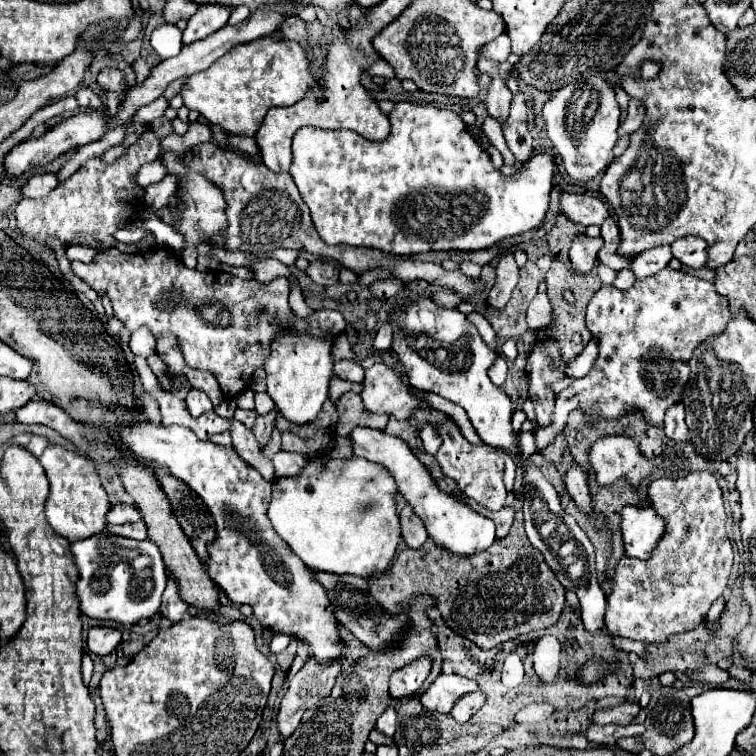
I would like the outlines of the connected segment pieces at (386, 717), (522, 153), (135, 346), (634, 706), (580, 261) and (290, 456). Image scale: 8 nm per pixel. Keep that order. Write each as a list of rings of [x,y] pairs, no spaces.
[[[387,707],[383,715],[377,719],[377,729],[385,733],[387,737],[393,737],[395,733],[395,723],[397,723],[397,711],[393,707]]]
[[[519,93],[511,101],[511,113],[509,113],[509,119],[503,129],[503,137],[507,141],[507,147],[511,149],[511,153],[515,155],[515,159],[519,163],[525,163],[533,153],[533,137],[529,133],[525,119],[527,119],[525,97],[523,97],[523,93]]]
[[[137,329],[133,335],[131,335],[131,341],[129,341],[129,347],[135,355],[141,355],[141,357],[149,357],[155,353],[155,337],[151,335],[149,329]]]
[[[621,703],[617,707],[605,709],[605,711],[597,711],[597,715],[593,715],[593,723],[597,725],[607,725],[607,723],[615,723],[615,725],[629,725],[631,717],[635,713],[639,713],[639,703]]]
[[[585,233],[575,235],[571,241],[571,249],[569,249],[569,259],[571,259],[573,269],[581,273],[591,271],[599,249],[601,249],[601,239],[587,237]]]
[[[277,451],[273,457],[275,465],[275,477],[293,477],[301,471],[301,467],[307,463],[307,459],[299,453],[289,451]]]

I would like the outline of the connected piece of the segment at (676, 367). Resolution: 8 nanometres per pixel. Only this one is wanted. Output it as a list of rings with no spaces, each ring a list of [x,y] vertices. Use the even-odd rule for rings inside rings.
[[[667,267],[645,281],[637,281],[627,291],[603,285],[587,305],[587,329],[599,337],[597,363],[583,379],[575,379],[557,395],[553,423],[535,433],[535,453],[539,455],[555,441],[573,409],[585,409],[603,419],[641,409],[649,423],[663,425],[665,409],[679,401],[689,379],[687,363],[693,349],[707,337],[719,335],[727,321],[727,299],[715,291],[715,285],[683,271]]]

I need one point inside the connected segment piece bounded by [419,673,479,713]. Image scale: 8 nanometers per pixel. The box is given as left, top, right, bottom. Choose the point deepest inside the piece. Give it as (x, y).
(446, 689)

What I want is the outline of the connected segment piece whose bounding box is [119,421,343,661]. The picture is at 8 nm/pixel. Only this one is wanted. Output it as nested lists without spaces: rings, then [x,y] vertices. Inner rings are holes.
[[[139,421],[129,427],[119,427],[119,435],[123,443],[137,453],[137,457],[153,461],[165,469],[169,469],[171,475],[177,475],[179,481],[189,485],[209,507],[209,511],[215,517],[217,523],[217,539],[209,543],[209,555],[211,559],[207,561],[207,573],[217,583],[227,597],[233,603],[247,603],[253,607],[255,617],[261,621],[261,625],[271,627],[275,633],[289,633],[295,637],[303,637],[311,645],[311,655],[317,661],[333,661],[343,653],[343,647],[339,643],[339,631],[337,631],[337,621],[333,615],[333,607],[325,595],[325,589],[311,577],[309,567],[285,547],[285,541],[273,531],[269,519],[267,519],[267,507],[271,499],[271,483],[261,477],[249,463],[245,463],[237,451],[227,445],[215,445],[211,441],[199,441],[193,431],[187,427],[179,425],[151,425],[147,421]]]

